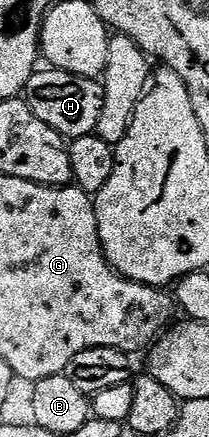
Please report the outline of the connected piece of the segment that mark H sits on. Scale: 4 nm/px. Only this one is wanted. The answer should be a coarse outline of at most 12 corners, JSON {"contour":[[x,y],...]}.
{"contour":[[36,70],[25,98],[68,140],[101,121],[103,84]]}

